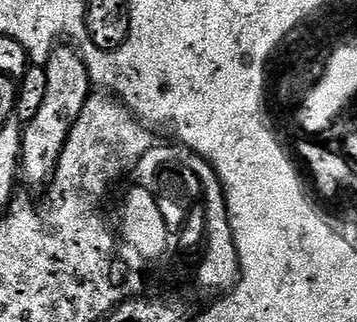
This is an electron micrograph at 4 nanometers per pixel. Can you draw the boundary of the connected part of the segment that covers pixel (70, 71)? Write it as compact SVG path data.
M62 43L50 54L44 68L48 75L48 91L44 93L44 103L33 119L25 122L22 130L21 176L27 177L34 185L45 186L58 170L64 147L74 124L80 119L84 105L92 95L90 69L86 66L85 56L81 52L69 49Z

